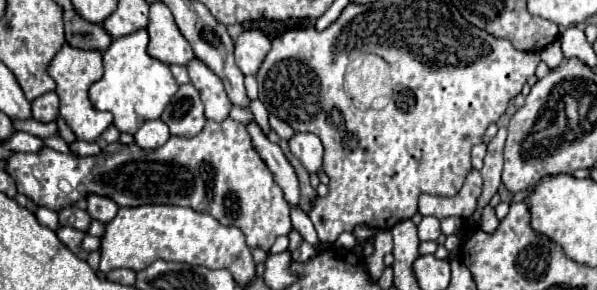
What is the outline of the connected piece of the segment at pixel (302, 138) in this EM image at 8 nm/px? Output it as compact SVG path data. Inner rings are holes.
M296 133L290 139L290 151L300 159L300 163L306 167L308 173L316 175L322 171L322 155L324 155L324 145L320 137L312 133Z

